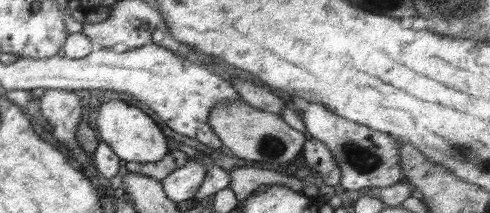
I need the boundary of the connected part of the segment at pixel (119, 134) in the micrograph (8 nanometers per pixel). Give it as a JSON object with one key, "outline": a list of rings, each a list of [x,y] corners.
{"outline":[[[108,96],[108,101],[101,104],[95,115],[97,118],[92,125],[99,141],[107,143],[111,151],[117,157],[120,157],[123,163],[153,163],[161,160],[169,152],[167,137],[159,126],[147,113],[134,105],[129,105],[129,102],[126,102],[124,99],[118,96]]]}

